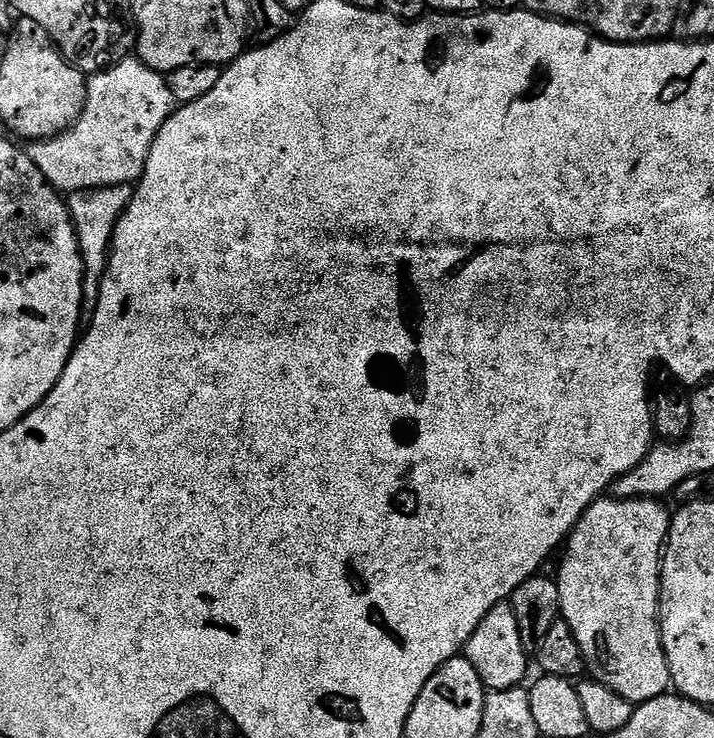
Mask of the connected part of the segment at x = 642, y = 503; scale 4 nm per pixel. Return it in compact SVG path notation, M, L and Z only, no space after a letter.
M601 498L595 500L582 514L582 518L576 523L576 529L568 535L566 549L568 553L564 556L564 561L560 564L560 576L556 580L558 594L560 595L560 614L570 626L574 638L584 655L584 663L591 679L600 680L610 690L622 694L633 706L644 704L647 700L663 696L669 691L672 675L668 669L668 659L662 646L660 637L660 566L662 563L662 553L666 547L668 531L672 525L672 512L656 498L645 498L642 500L617 500L615 498Z

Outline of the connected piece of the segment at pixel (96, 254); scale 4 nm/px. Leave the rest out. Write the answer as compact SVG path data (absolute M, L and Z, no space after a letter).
M131 184L92 188L86 192L73 192L66 200L68 210L75 226L79 250L83 258L83 310L86 314L93 313L100 298L101 282L108 268L113 232L120 216L133 200L135 187Z

